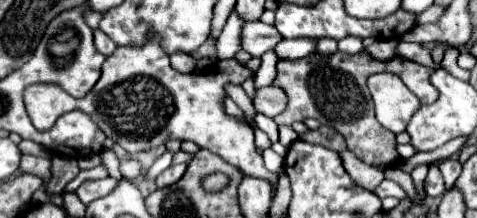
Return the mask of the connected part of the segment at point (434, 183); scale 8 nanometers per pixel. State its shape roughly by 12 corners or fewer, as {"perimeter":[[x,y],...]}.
{"perimeter":[[430,165],[424,181],[426,195],[438,197],[446,193],[438,165]]}

